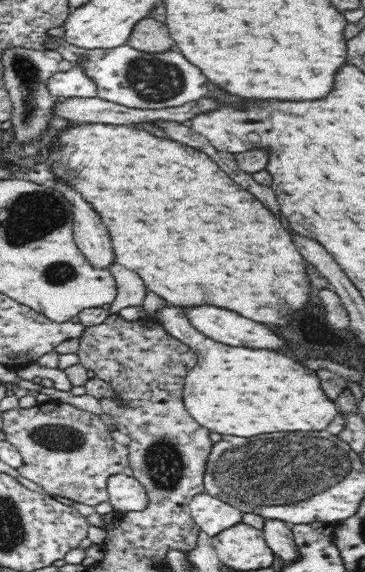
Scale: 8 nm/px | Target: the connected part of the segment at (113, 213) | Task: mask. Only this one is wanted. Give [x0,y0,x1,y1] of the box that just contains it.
[44,123,315,326]

